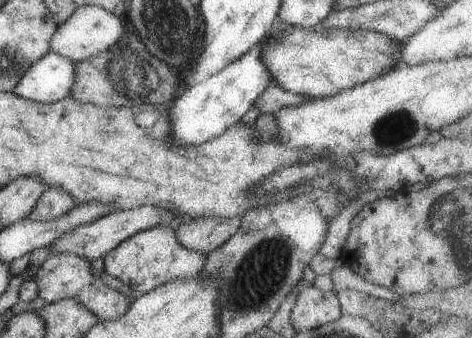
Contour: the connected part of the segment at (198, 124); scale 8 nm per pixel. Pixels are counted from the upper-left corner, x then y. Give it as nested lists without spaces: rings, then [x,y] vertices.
[[[275,32],[269,33],[260,43],[247,51],[239,60],[226,66],[220,73],[206,79],[205,82],[185,89],[175,98],[169,120],[171,141],[182,147],[197,146],[220,137],[231,125],[239,122],[255,104],[262,91],[272,79],[269,70],[262,62],[262,49],[274,38]]]

